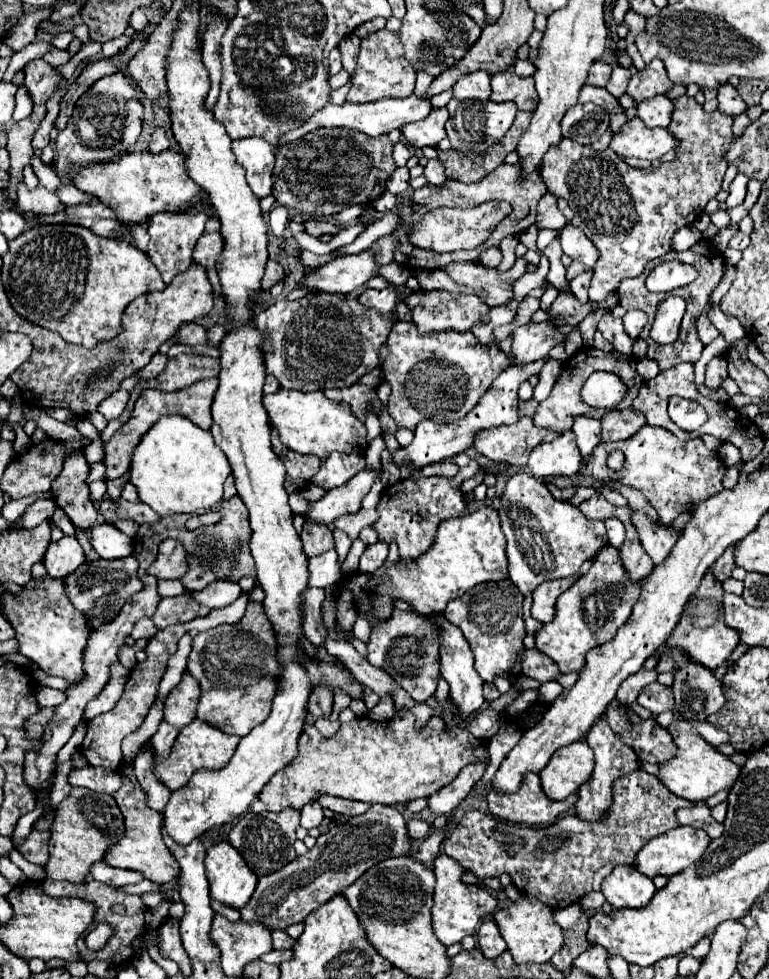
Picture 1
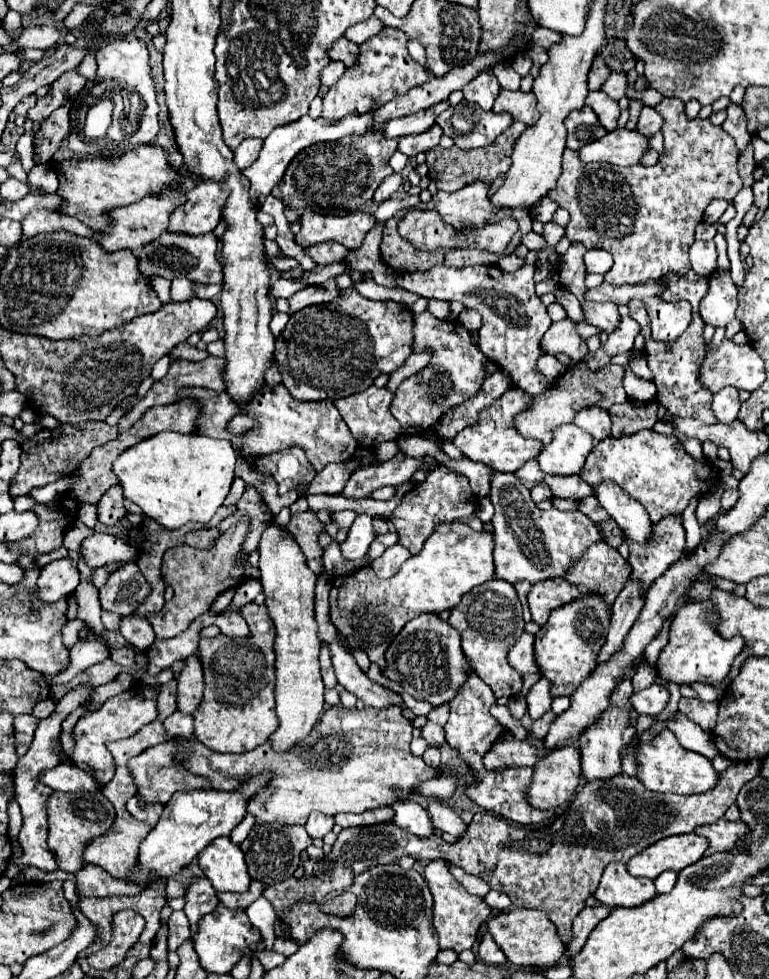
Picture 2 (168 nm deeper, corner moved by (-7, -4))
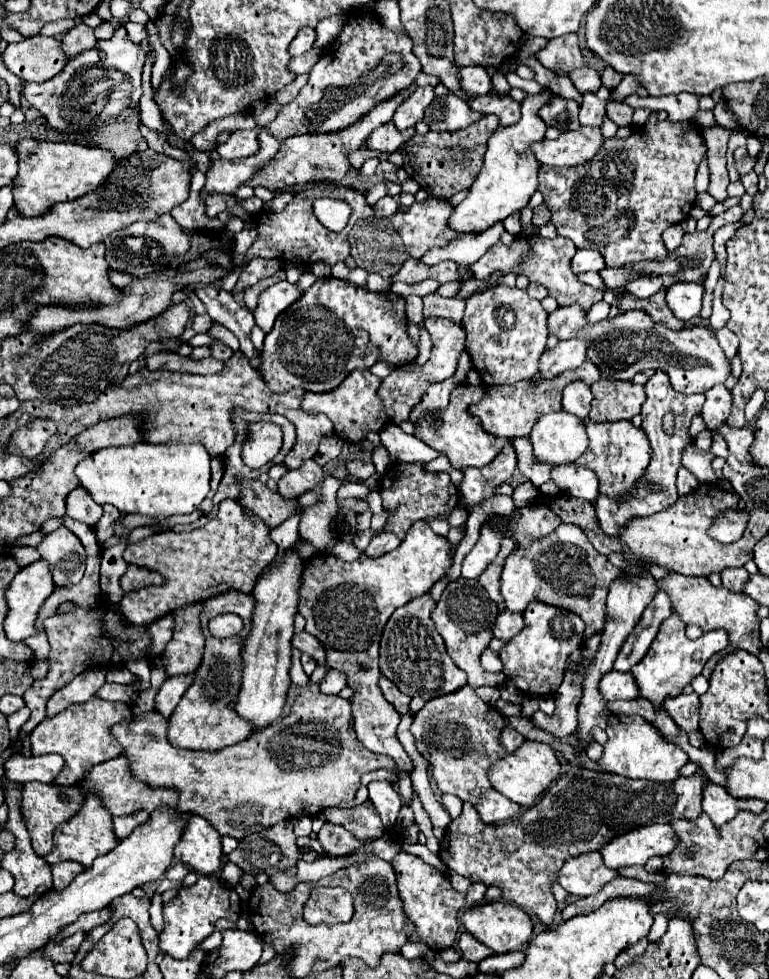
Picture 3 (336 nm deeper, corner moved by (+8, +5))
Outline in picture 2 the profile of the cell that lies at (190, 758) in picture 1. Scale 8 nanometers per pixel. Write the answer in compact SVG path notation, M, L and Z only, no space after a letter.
M167 740L165 744L147 748L143 754L131 758L127 762L129 774L133 776L133 782L137 786L137 796L143 802L159 802L159 804L167 804L171 800L171 796L175 792L189 792L189 790L209 790L211 782L207 782L205 778L187 774L187 770L183 770L183 766L177 764L175 760L175 750L177 750L177 742Z

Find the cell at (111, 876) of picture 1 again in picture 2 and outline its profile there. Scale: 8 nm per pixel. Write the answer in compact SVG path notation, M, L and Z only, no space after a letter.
M87 864L83 866L77 874L75 880L75 890L77 896L95 896L95 898L105 898L105 896L133 896L139 890L135 886L127 886L127 882L111 878L103 868Z

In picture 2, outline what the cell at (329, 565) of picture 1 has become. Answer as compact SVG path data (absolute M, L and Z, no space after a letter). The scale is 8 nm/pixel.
M361 514L355 518L353 526L349 528L347 540L341 544L341 552L347 560L355 560L355 558L363 558L371 546L371 542L375 540L375 532L373 532L373 518Z

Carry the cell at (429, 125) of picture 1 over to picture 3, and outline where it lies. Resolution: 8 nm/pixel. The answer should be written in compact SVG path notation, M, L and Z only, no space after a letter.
M384 123L378 129L374 129L372 135L368 137L368 149L378 149L382 153L394 153L400 149L400 145L404 145L404 141L408 141L414 135L416 135L414 127L406 131L398 131L390 123Z

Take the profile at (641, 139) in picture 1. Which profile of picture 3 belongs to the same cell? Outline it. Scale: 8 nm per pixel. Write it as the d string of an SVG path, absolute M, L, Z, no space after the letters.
M580 127L576 131L562 133L556 141L544 139L542 143L534 143L532 151L544 165L574 167L590 161L596 151L600 151L600 145L604 145L600 127Z

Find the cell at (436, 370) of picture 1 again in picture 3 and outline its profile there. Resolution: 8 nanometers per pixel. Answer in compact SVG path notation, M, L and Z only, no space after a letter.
M428 317L424 319L424 327L428 331L428 335L432 337L432 355L424 365L416 365L416 363L408 363L408 365L400 365L396 367L386 379L382 379L382 385L378 389L378 397L384 405L384 411L388 415L388 419L396 425L400 425L402 421L408 421L408 415L412 411L412 407L416 403L420 403L424 391L428 389L428 385L432 383L440 383L448 377L452 377L456 373L456 363L458 357L464 349L464 329L456 323L452 323L450 319L438 319L438 317Z

